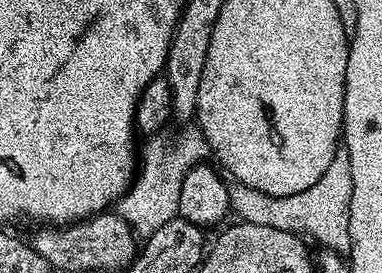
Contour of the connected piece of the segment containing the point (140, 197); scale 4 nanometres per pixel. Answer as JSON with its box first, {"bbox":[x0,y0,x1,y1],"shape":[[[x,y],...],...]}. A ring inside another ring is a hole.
{"bbox":[115,126,210,239],"shape":[[[198,126],[177,134],[166,142],[162,136],[154,136],[141,147],[141,170],[136,174],[131,186],[115,203],[115,213],[120,216],[140,237],[145,239],[178,218],[181,199],[181,184],[189,169],[200,166],[210,158],[210,147]],[[207,158],[207,159],[205,159]]]}

